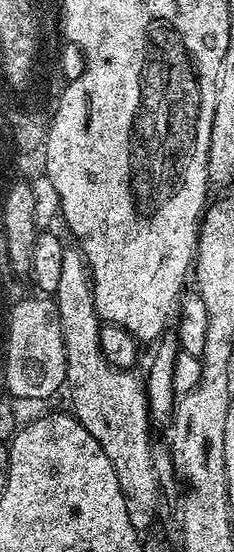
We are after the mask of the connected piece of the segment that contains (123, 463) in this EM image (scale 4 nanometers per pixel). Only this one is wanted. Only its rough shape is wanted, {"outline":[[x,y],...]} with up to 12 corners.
{"outline":[[61,257],[55,314],[68,410],[115,465],[133,526],[173,461],[145,385],[101,353],[87,268]]}

